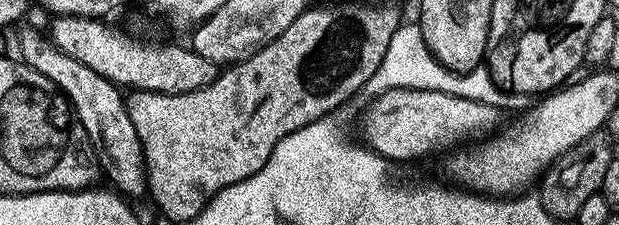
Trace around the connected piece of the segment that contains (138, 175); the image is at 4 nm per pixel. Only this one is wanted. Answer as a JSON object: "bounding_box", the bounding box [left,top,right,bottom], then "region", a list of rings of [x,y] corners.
{"bounding_box":[18,28,148,197],"region":[[[34,28],[23,30],[22,37],[18,40],[18,48],[22,51],[21,59],[29,68],[37,68],[40,74],[44,74],[44,78],[51,80],[56,87],[66,93],[67,98],[74,105],[74,111],[77,112],[79,120],[87,125],[95,124],[98,127],[98,132],[102,135],[103,150],[110,156],[118,156],[114,160],[114,180],[119,184],[117,187],[127,197],[145,197],[148,189],[142,147],[138,137],[134,135],[132,118],[128,118],[124,96],[119,86],[101,77],[100,74],[96,74],[87,65],[82,65],[76,58],[61,52],[50,39],[45,35],[42,36],[38,36]]]}

